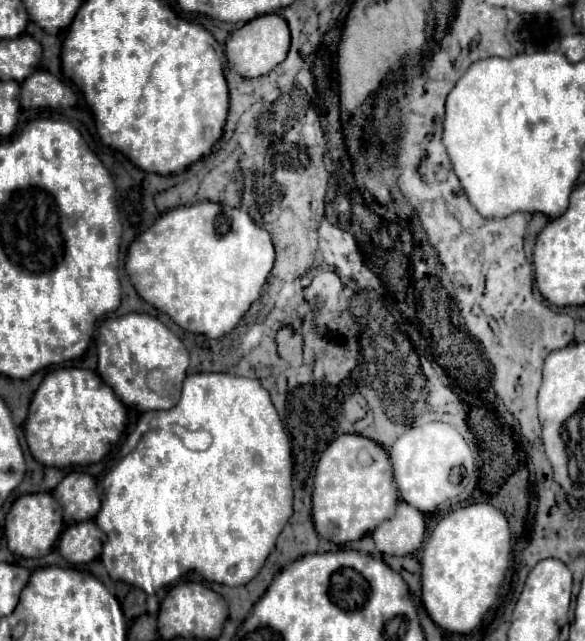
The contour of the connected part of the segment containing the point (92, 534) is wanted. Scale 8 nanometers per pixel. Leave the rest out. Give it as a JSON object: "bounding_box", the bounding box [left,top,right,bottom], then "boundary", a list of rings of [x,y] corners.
{"bounding_box":[58,521,104,565],"boundary":[[[80,521],[70,525],[58,541],[58,553],[72,565],[90,563],[100,557],[104,533],[94,521]]]}

